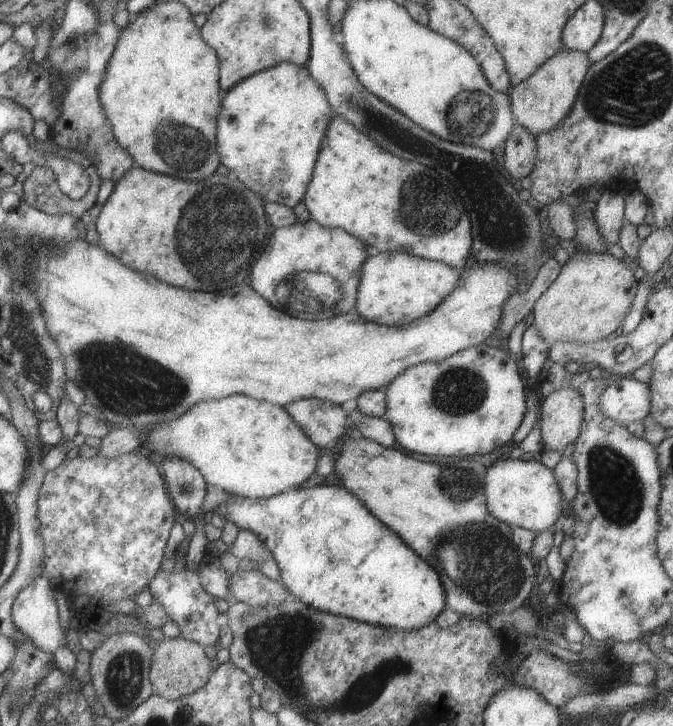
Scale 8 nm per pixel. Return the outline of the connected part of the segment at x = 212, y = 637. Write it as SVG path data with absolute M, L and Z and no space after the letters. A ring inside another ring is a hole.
M183 565L172 572L160 569L148 585L154 601L160 602L167 616L180 627L182 637L205 647L213 645L221 637L220 626L216 622L219 612L214 605L215 598L204 590L197 569L187 571Z

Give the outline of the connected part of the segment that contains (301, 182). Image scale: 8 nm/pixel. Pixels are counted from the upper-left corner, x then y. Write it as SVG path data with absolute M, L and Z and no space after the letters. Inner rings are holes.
M281 62L247 76L223 93L216 116L220 162L236 170L236 176L264 202L293 208L305 196L317 152L334 116L325 90L308 69Z

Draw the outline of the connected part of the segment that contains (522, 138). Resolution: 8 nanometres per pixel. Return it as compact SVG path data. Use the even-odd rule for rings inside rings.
M514 123L504 146L504 166L516 179L532 172L537 155L537 137L521 124Z

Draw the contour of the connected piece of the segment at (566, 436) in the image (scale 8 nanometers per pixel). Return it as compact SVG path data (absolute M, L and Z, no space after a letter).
M563 388L556 392L551 392L542 399L541 411L539 416L539 428L541 430L541 441L544 450L560 451L574 443L580 436L581 424L584 416L584 403L582 395L576 389Z

